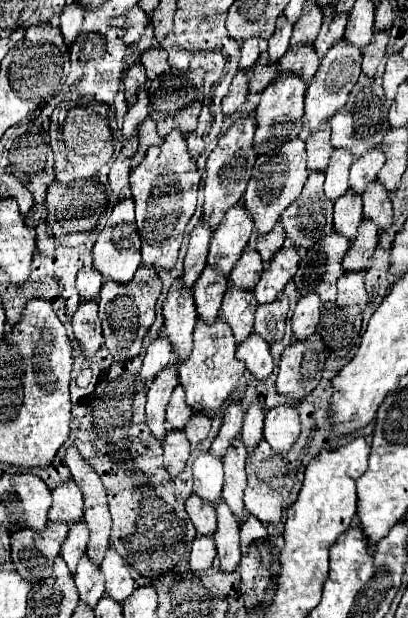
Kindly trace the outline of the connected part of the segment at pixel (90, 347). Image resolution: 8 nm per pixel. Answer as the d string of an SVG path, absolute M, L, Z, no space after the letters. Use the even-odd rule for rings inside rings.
M82 301L78 311L72 317L72 329L76 335L76 341L82 347L82 353L88 363L92 363L94 355L98 353L102 345L102 329L98 319L98 305L96 301Z

